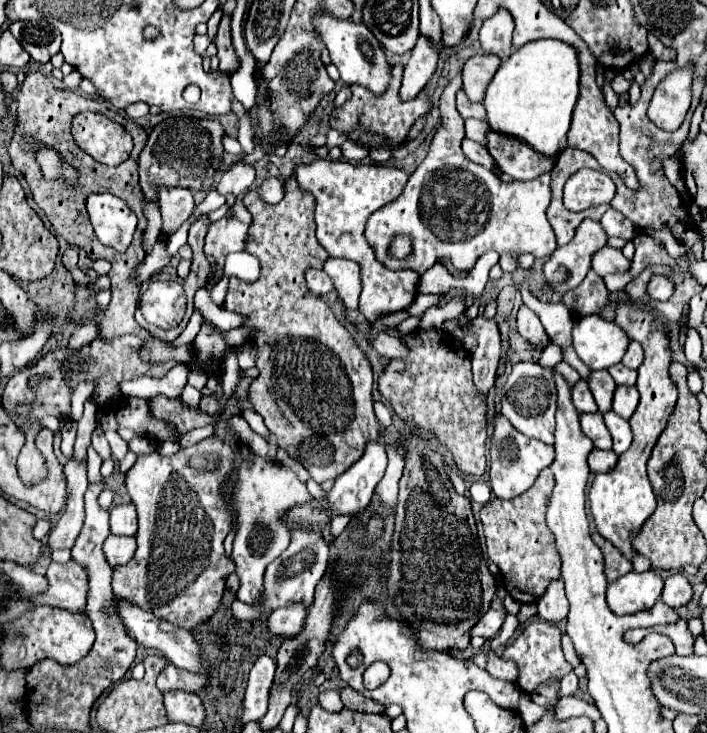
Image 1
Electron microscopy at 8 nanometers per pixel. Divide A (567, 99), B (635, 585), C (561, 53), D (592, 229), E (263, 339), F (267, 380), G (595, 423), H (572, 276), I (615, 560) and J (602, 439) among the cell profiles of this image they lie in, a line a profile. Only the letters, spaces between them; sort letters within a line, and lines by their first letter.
A C
B
D H
E F
G J
I

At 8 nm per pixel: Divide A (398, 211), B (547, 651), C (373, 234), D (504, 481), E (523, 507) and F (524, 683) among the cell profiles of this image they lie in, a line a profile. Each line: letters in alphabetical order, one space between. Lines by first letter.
A C
B F
D
E

